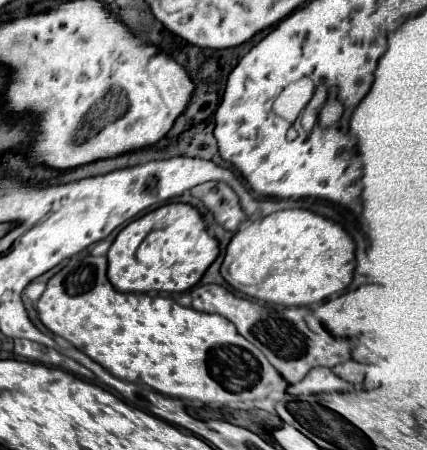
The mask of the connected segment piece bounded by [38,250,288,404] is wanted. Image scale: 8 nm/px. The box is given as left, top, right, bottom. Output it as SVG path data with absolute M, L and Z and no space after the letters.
M88 250L72 256L66 266L48 280L38 300L42 324L114 376L128 382L142 380L172 398L228 404L286 392L288 384L282 376L230 320L180 306L172 298L152 298L149 292L118 292L114 286L110 286L110 292L92 292L94 284L106 284L106 270L106 256L92 256Z

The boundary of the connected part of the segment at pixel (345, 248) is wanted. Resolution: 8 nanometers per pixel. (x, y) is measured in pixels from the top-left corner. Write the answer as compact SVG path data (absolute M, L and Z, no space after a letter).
M292 208L274 212L270 216L264 216L262 220L254 220L244 230L240 228L226 248L220 274L234 290L250 298L278 306L310 306L344 292L354 278L354 268L356 244L342 224L310 210Z

